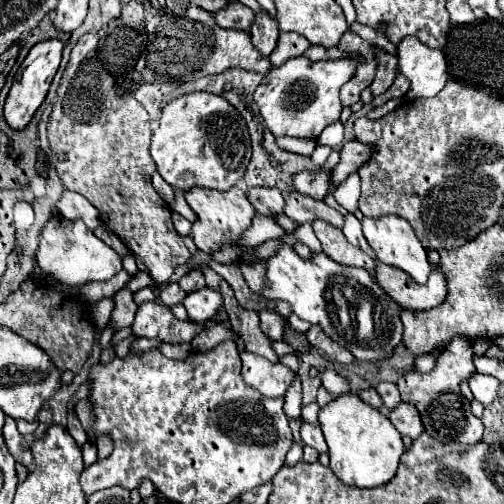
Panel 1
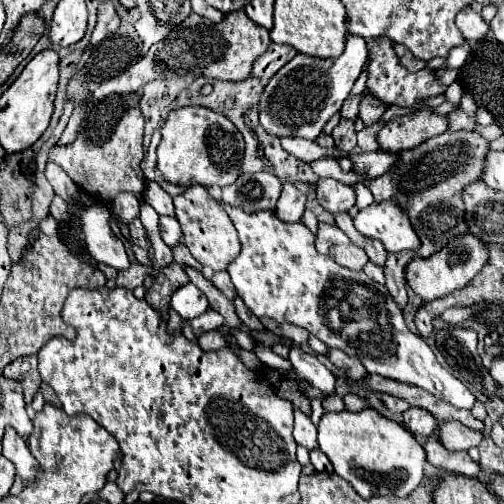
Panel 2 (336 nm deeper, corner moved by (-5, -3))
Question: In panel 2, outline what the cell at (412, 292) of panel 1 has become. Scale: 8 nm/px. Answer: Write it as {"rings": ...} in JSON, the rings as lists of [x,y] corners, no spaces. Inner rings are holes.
{"rings":[[[467,233],[451,241],[445,249],[441,249],[439,253],[427,259],[413,259],[405,269],[405,279],[407,279],[407,285],[427,303],[433,299],[441,299],[453,293],[455,289],[461,289],[463,285],[469,285],[469,281],[483,269],[485,263],[487,263],[487,251],[483,247],[483,241]]]}

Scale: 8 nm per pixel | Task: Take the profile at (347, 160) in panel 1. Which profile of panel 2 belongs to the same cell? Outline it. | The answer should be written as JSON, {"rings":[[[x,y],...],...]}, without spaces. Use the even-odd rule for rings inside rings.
{"rings":[[[429,109],[397,117],[377,133],[379,149],[385,153],[399,153],[403,149],[413,149],[425,139],[441,135],[447,131],[447,115],[435,115]]]}

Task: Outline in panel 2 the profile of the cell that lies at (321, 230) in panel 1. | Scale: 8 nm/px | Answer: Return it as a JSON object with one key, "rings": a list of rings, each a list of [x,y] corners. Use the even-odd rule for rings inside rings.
{"rings":[[[319,223],[315,247],[317,247],[319,253],[329,255],[339,265],[355,269],[355,271],[363,269],[363,265],[369,261],[367,253],[361,247],[353,245],[351,239],[339,227],[335,227],[335,225]]]}

